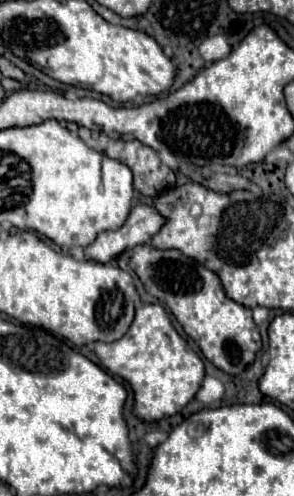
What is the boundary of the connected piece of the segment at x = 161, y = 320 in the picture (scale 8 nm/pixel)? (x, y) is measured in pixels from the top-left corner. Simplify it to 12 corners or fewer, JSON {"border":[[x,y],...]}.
{"border":[[161,305],[97,343],[145,421],[177,415],[205,377]]}

